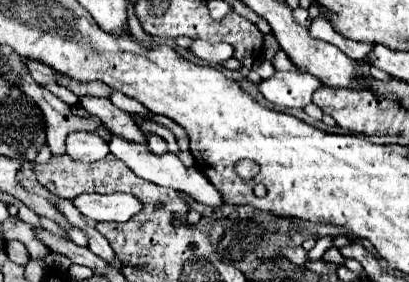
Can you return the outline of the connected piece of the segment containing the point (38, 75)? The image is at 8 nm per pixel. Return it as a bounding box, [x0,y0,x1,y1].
[25,59,79,105]

